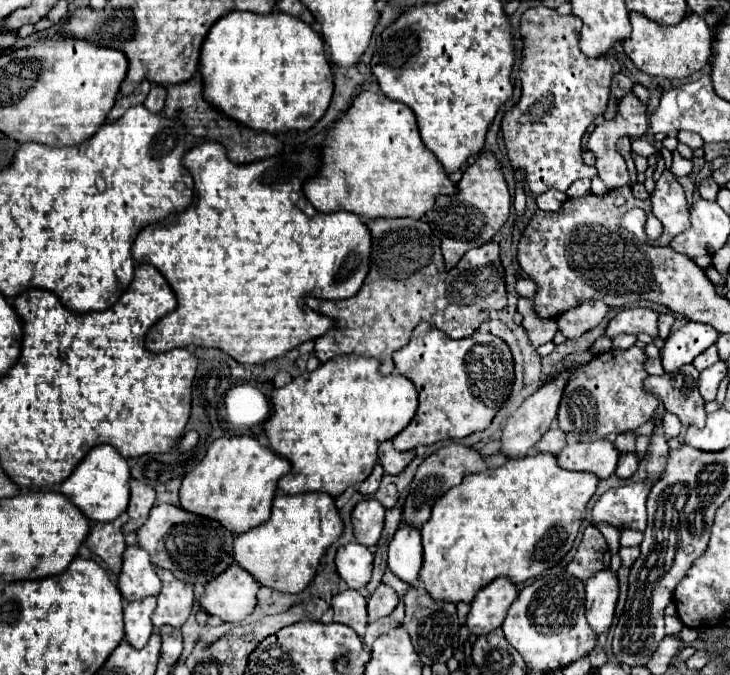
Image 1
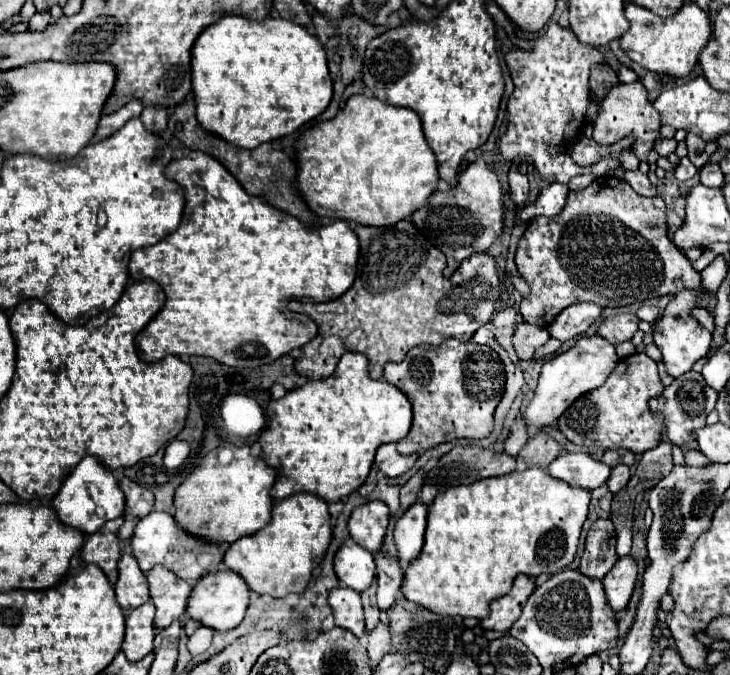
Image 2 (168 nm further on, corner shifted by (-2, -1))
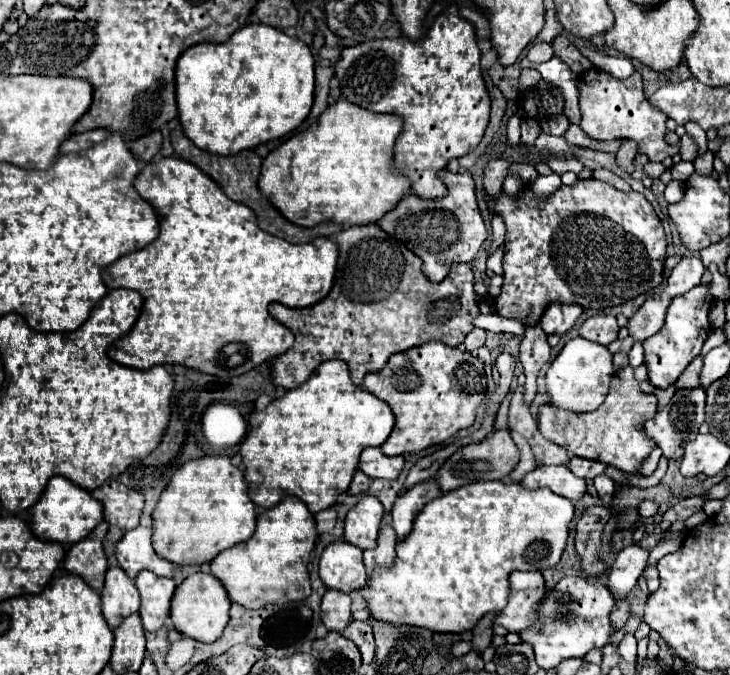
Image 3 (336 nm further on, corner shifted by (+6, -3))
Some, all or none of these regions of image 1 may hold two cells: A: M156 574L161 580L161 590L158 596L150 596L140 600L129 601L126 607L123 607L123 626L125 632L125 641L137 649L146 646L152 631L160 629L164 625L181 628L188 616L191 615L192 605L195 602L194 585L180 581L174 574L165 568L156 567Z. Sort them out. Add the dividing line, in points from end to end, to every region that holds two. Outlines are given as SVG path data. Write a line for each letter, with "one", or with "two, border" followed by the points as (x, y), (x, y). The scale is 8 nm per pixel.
A: two, border (157, 596), (156, 605), (150, 617), (155, 628)

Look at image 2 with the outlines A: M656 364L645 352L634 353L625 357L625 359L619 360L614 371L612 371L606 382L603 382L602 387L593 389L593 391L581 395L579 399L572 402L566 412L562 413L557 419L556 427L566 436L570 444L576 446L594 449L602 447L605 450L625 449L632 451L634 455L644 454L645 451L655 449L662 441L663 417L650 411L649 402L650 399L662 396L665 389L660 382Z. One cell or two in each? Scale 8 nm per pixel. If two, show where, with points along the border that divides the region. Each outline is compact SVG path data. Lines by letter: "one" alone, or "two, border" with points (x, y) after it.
A: one

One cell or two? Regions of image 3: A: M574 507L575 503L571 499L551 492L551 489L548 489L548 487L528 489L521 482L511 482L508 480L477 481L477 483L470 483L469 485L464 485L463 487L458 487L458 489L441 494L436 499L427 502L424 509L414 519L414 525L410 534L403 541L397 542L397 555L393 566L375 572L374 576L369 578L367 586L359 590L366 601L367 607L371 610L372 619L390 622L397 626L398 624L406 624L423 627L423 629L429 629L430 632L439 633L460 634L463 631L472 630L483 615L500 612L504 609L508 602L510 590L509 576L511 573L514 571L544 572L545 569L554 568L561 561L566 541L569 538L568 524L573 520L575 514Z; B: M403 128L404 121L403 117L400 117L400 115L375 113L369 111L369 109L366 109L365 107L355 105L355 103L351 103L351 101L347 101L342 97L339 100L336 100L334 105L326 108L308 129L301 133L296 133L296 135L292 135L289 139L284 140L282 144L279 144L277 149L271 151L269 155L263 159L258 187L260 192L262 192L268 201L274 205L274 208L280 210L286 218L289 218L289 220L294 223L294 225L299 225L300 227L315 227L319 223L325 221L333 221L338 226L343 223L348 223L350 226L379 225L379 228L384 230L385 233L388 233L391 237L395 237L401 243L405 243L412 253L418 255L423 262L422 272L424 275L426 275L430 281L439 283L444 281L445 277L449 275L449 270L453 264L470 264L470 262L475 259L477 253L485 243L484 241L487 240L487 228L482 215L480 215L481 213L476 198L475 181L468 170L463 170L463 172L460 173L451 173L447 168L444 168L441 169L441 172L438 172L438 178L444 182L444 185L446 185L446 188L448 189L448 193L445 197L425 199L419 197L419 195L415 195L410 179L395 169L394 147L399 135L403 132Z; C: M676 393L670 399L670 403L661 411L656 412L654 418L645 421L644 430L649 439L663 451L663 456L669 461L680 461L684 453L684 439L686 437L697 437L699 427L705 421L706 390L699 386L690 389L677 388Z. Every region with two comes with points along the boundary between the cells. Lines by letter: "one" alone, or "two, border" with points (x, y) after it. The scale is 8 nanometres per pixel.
A: one
B: two, border (412, 192), (406, 194), (377, 223)
C: one

